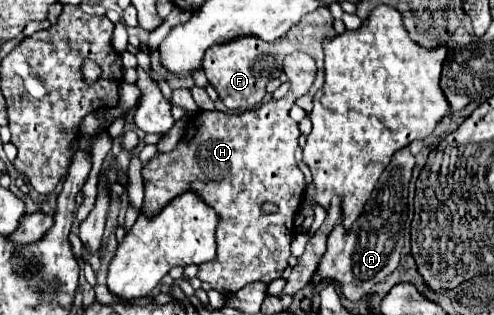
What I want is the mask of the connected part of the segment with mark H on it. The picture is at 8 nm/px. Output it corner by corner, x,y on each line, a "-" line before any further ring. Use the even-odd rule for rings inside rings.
303,52
289,54
285,58
283,70
291,82
291,90
287,96
279,100
263,102
259,108
247,110
243,114
227,114
219,110
201,110
197,116
193,116
187,124
183,140
175,146
175,150
163,154
155,154
143,168
143,182
145,182
145,202
143,210
147,214
159,212
167,202
183,194
185,190
195,190
203,196
203,200
215,208
221,222
217,226
217,258
199,266
199,280
207,282
213,290
221,294
233,294
239,288
261,282
269,284
271,280
279,278
287,266
287,260
291,256
291,240
295,230
295,214
303,202
305,196
305,174
299,170
295,160
297,140
301,136
297,122
289,118
289,108
295,104
295,100
309,90
309,86
315,82
315,62
311,56
-
273,202
277,206
277,212
263,214
263,204

